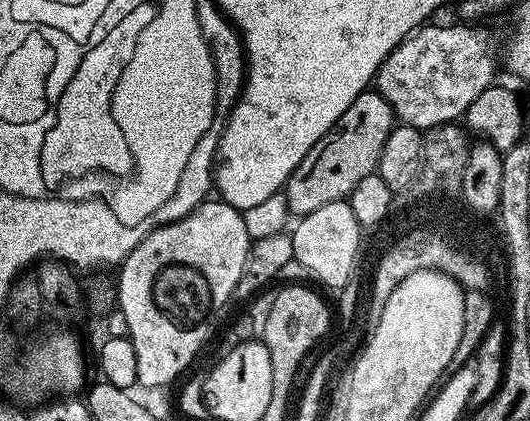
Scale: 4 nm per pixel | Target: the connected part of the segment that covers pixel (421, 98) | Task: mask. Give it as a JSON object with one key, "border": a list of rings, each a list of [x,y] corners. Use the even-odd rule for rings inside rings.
{"border":[[[469,23],[457,25],[426,24],[415,33],[409,34],[379,67],[375,78],[375,92],[393,109],[393,116],[400,124],[410,125],[420,131],[447,125],[464,118],[467,107],[483,90],[494,84],[493,41],[485,27],[474,27]]]}

